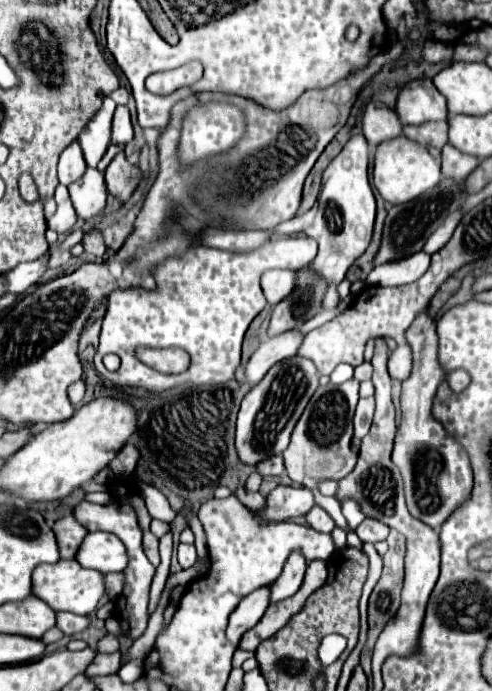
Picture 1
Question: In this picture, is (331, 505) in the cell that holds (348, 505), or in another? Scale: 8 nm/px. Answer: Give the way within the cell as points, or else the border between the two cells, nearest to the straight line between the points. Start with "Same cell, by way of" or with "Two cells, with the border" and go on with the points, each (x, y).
Two cells, with the border (340, 502), (343, 516), (346, 518), (347, 524), (349, 525), (349, 528), (352, 531)

